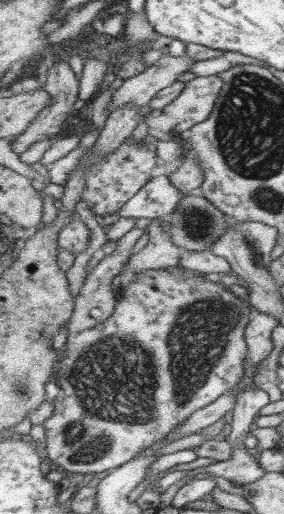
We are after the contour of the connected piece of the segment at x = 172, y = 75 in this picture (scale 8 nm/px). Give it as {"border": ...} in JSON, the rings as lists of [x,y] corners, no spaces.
{"border":[[[187,54],[182,57],[163,56],[143,73],[124,80],[123,85],[116,90],[112,97],[110,113],[130,103],[134,103],[136,107],[150,105],[151,100],[154,100],[160,91],[172,86],[179,79],[179,75],[189,71],[191,66],[197,62],[199,60],[193,60]]]}

